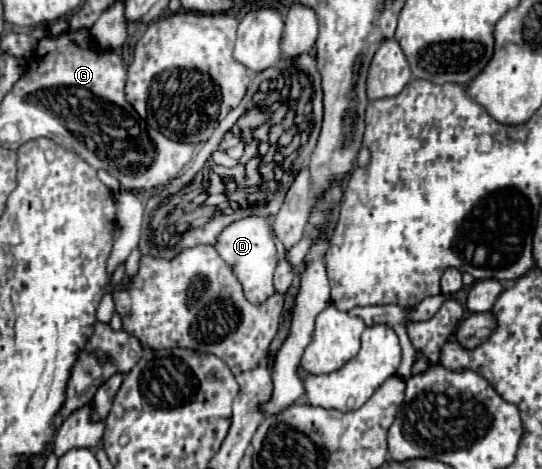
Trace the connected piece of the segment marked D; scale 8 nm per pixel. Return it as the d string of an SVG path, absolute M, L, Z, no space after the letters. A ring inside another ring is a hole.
M249 216L249 218L233 222L219 234L215 248L219 256L233 268L233 274L241 282L249 302L261 304L275 292L273 270L277 264L277 252L275 252L275 242L273 242L273 236L265 218Z

